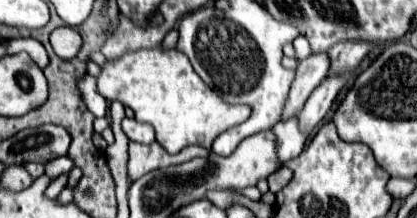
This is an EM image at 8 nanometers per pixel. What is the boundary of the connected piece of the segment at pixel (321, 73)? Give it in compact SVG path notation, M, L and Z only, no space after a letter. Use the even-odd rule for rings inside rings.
M327 53L309 55L307 59L303 59L299 63L297 77L295 77L295 81L291 85L291 93L289 93L289 99L285 103L281 121L289 119L297 109L301 109L305 105L307 97L323 81L323 77L327 77L327 73L329 73L329 57L327 57Z

